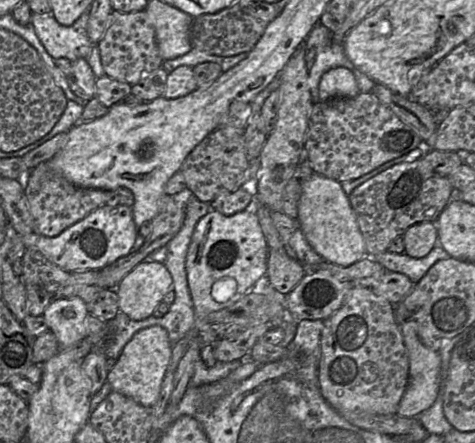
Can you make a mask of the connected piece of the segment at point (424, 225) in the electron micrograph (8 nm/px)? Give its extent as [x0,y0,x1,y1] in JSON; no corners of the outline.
[403,222,438,258]

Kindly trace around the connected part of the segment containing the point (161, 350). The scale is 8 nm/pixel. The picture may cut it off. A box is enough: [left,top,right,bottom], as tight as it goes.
[107,325,173,406]

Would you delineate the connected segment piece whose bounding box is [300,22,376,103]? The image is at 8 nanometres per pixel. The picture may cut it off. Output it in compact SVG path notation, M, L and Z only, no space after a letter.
M320 22L310 31L300 46L304 49L308 68L308 87L314 103L319 102L319 82L322 75L336 67L352 71L361 93L372 92L375 82L358 70L345 54L342 43L333 40L333 33Z

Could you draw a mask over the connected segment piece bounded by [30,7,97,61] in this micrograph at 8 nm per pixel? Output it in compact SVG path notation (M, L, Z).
M90 7L71 25L59 24L52 13L31 13L30 23L34 31L53 58L66 58L75 61L78 58L86 58L94 45L87 33Z

